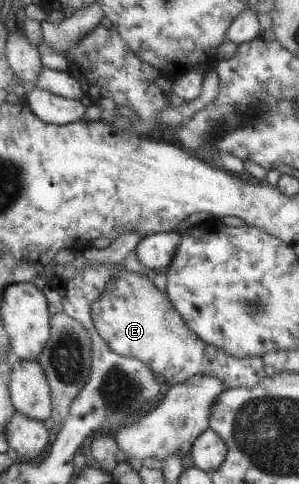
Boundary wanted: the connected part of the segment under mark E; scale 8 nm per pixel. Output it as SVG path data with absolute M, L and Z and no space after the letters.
M123 266L116 279L91 304L91 313L98 334L115 354L143 361L170 386L181 384L197 374L205 374L223 380L227 389L253 388L266 377L261 356L235 358L203 342L187 327L165 290L159 290L151 278L129 273Z

